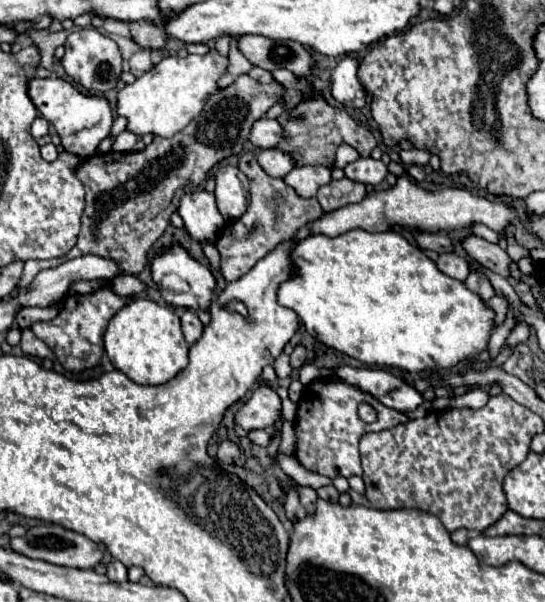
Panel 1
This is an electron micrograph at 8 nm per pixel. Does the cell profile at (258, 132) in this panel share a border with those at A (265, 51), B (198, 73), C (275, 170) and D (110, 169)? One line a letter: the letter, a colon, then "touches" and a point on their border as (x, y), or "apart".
A: apart
B: apart
C: touches (266, 148)
D: touches (253, 124)

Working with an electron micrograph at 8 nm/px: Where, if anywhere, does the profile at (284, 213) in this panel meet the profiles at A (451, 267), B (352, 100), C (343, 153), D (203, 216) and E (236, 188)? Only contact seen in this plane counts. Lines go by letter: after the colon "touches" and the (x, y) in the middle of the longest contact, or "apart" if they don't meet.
A: apart
B: apart
C: apart
D: touches (219, 232)
E: touches (247, 193)

